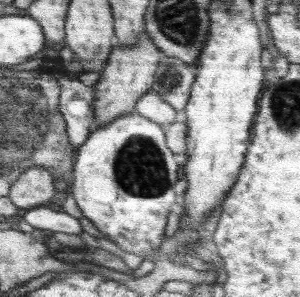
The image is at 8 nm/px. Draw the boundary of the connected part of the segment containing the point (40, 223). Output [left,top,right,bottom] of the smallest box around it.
[23,206,84,234]

